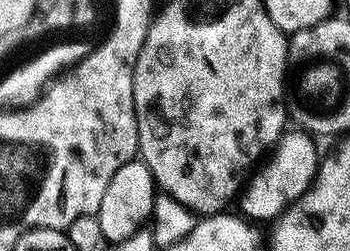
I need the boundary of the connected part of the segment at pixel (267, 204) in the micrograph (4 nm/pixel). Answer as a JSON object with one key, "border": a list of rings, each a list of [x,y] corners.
{"border":[[[295,128],[296,130],[286,130],[280,135],[279,141],[272,148],[267,160],[261,165],[261,172],[258,173],[243,189],[239,202],[240,211],[247,219],[274,220],[280,216],[294,202],[297,201],[309,189],[313,179],[316,177],[316,170],[319,166],[320,151],[318,152],[315,142],[317,142],[307,131]]]}

